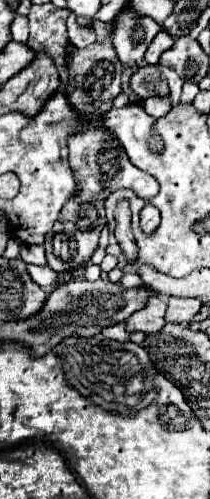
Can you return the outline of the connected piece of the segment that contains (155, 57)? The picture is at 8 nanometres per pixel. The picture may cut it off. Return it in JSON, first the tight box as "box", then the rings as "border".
{"box":[145,30,175,64],"border":[[[161,30],[161,32],[153,38],[153,42],[149,44],[149,50],[147,50],[147,54],[145,54],[145,62],[147,62],[147,64],[157,64],[157,62],[159,62],[159,56],[161,56],[167,48],[171,48],[173,42],[175,42],[175,38],[173,38],[171,34],[167,34],[165,30]]]}

